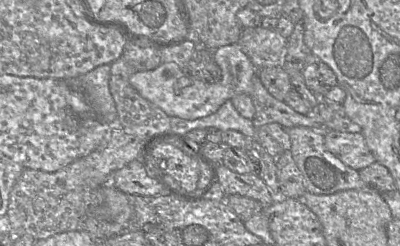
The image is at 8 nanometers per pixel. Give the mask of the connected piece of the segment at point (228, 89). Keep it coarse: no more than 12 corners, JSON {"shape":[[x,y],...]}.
{"shape":[[238,43],[213,51],[221,80],[175,63],[129,82],[170,117],[195,120],[238,94],[258,70]]}

